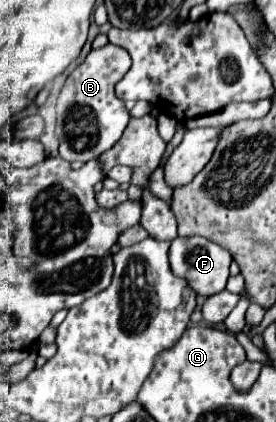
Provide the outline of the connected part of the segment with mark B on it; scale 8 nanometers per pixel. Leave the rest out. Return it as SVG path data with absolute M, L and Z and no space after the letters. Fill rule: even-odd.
M108 43L100 49L92 49L86 59L68 75L56 103L56 137L60 141L62 159L70 163L88 163L90 159L96 159L114 147L122 137L130 115L124 107L124 101L116 97L115 85L131 64L131 57L124 48Z

